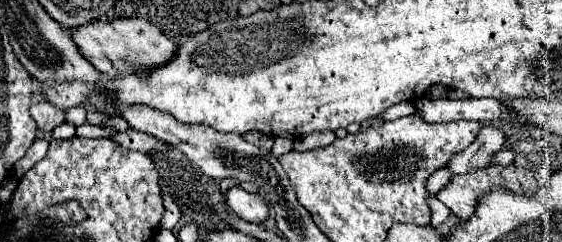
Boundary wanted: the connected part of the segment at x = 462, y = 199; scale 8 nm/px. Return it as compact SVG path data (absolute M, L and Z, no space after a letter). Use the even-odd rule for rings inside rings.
M514 163L502 167L502 165L490 165L490 167L482 167L478 171L470 171L470 173L464 173L464 175L454 175L452 177L452 183L448 183L436 197L454 213L458 215L460 219L468 219L472 213L474 213L474 207L476 207L476 201L486 195L486 191L490 191L492 187L504 187L504 189L510 189L514 193L526 193L526 195L532 195L540 189L540 183L536 183L534 179L534 173L528 169L528 167L518 167Z

